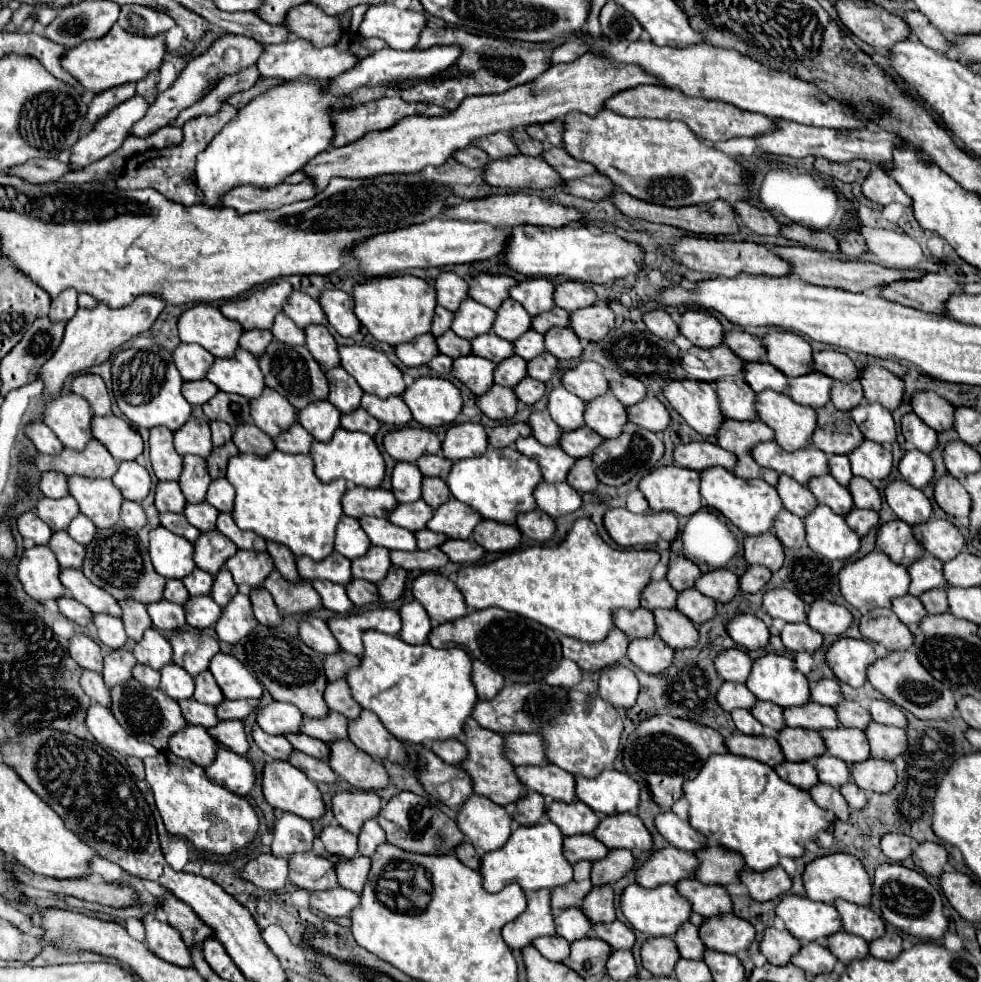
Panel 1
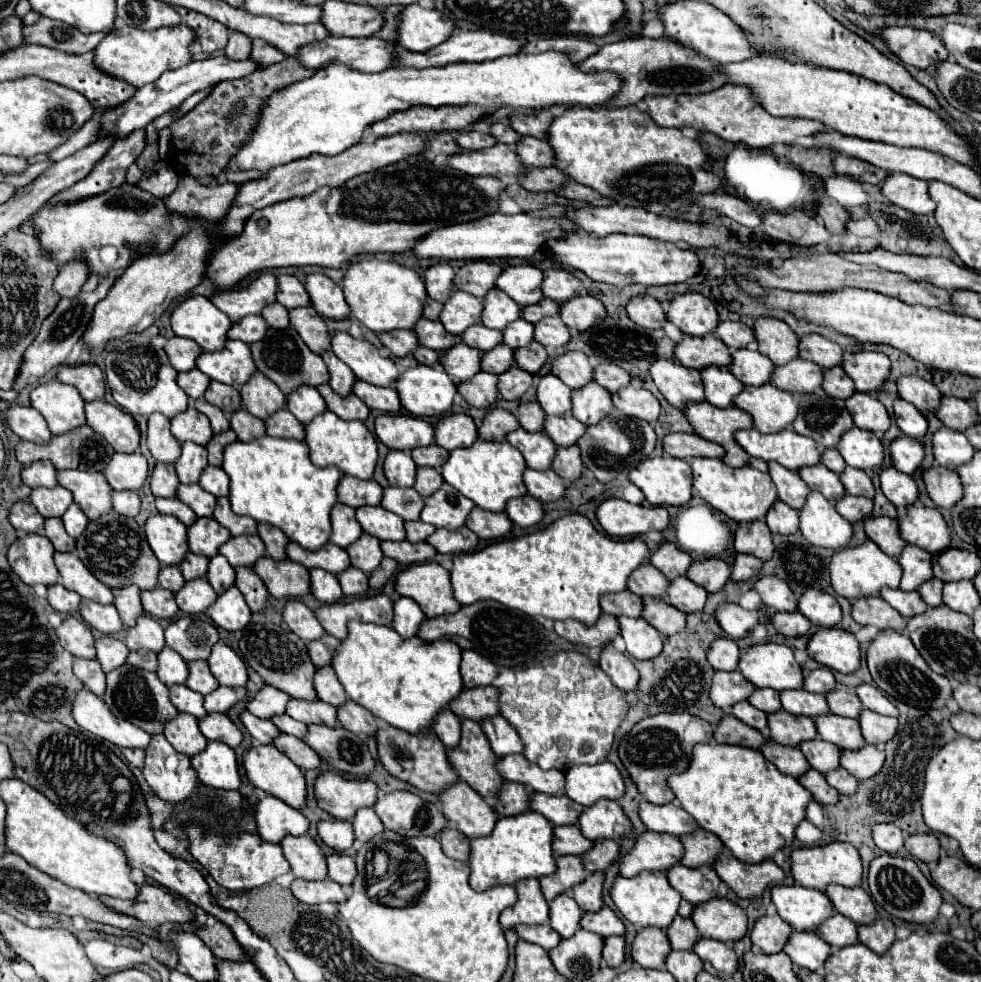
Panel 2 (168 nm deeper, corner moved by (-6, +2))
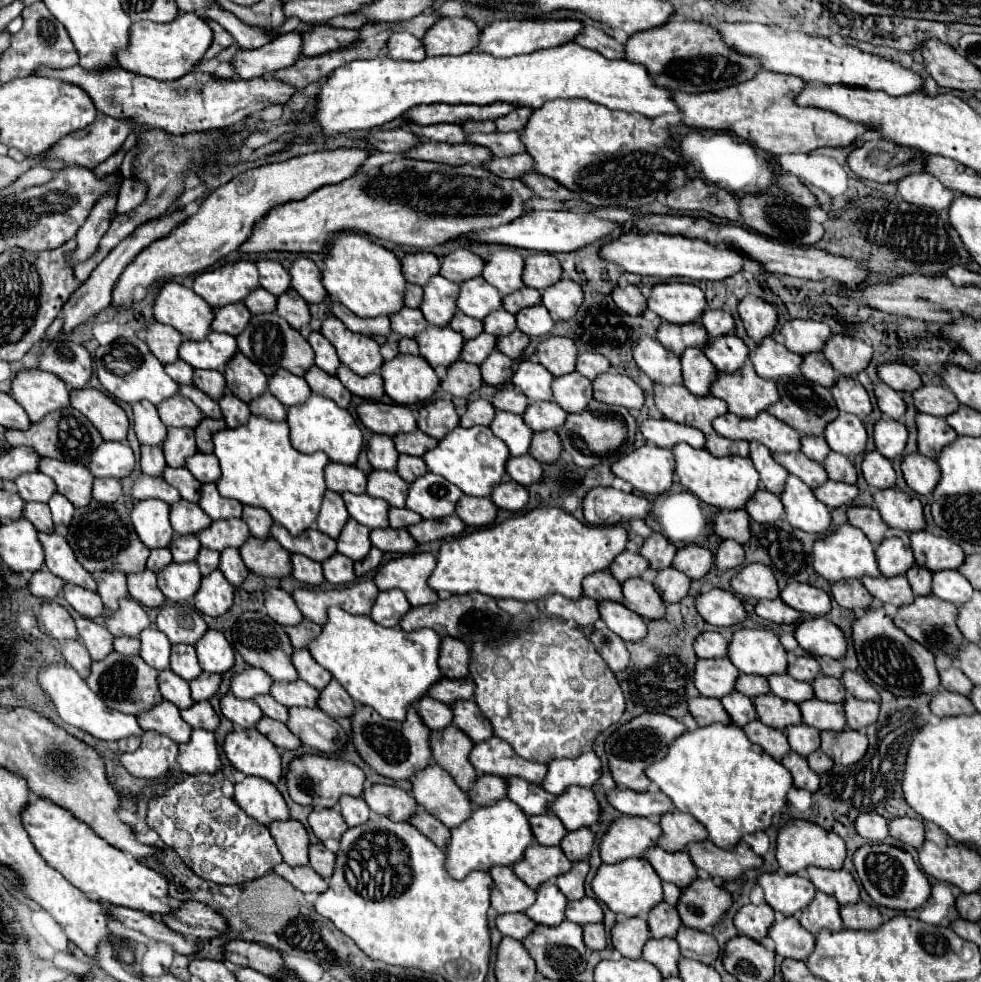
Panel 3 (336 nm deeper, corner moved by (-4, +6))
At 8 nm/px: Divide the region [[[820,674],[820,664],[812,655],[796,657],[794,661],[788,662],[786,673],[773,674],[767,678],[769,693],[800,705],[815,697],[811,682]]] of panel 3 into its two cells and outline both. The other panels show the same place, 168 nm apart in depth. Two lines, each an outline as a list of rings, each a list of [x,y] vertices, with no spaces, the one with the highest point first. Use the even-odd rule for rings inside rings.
[[[805,654],[796,657],[794,661],[788,662],[786,674],[797,681],[811,683],[821,674],[820,664],[818,664],[818,660],[812,655]]]
[[[786,673],[770,675],[767,680],[769,693],[785,701],[792,701],[792,703],[800,705],[803,701],[809,701],[809,699],[815,697],[811,683],[797,681]]]

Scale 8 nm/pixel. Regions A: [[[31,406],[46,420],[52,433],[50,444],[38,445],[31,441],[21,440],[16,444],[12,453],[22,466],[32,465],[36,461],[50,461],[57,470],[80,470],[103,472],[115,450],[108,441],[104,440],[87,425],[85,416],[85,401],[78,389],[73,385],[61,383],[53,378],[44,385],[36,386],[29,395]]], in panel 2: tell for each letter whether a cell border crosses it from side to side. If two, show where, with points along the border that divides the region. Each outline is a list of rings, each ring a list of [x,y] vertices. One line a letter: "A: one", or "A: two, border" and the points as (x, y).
A: two, border (86, 425), (83, 424), (61, 435), (52, 435)

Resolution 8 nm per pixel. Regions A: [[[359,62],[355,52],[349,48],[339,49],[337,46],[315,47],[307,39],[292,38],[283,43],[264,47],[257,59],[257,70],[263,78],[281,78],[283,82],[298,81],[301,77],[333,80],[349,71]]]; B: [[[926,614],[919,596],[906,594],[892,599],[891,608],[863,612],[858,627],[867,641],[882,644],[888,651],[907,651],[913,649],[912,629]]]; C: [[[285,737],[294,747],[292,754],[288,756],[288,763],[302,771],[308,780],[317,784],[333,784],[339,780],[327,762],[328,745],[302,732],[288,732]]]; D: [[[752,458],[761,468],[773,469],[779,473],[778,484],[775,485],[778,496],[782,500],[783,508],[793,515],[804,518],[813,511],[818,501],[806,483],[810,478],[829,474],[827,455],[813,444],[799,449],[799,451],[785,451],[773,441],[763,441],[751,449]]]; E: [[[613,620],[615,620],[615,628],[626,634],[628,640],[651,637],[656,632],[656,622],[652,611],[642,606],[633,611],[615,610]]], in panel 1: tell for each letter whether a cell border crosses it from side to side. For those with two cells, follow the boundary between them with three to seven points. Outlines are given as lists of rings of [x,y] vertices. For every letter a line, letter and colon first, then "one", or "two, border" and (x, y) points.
A: one
B: two, border (891, 607), (891, 610), (911, 629)
C: two, border (294, 749), (296, 748), (317, 758), (323, 758), (326, 761)
D: two, border (779, 474), (785, 473), (798, 482), (805, 484)
E: one

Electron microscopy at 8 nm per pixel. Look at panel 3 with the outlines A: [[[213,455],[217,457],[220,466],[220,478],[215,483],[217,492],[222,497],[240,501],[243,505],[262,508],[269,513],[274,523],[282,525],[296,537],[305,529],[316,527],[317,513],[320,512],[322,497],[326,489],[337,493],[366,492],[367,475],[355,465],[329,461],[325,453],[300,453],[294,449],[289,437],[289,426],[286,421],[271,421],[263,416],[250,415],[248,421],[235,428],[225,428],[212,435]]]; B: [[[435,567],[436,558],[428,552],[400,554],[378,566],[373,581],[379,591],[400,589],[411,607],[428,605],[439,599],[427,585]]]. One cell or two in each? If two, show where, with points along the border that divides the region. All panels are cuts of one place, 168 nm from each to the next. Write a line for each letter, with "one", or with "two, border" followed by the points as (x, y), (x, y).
A: two, border (329, 461), (323, 469), (324, 483), (327, 487)
B: one

